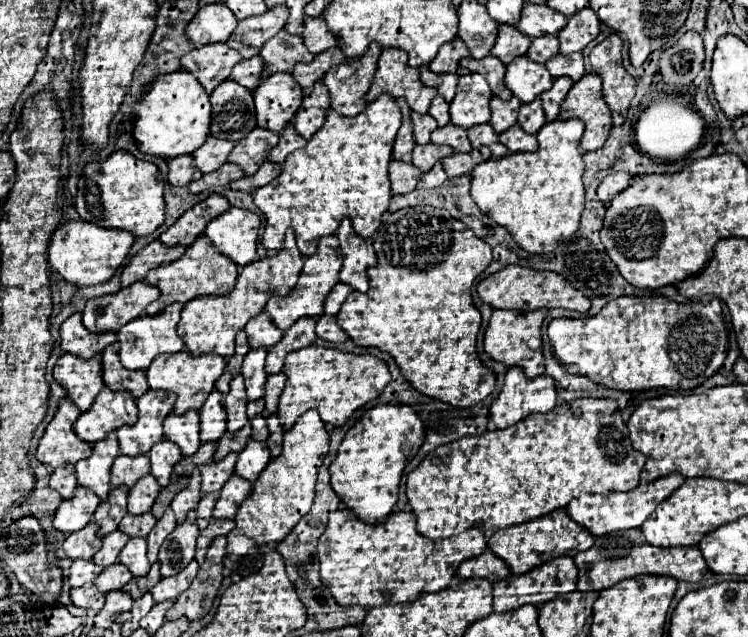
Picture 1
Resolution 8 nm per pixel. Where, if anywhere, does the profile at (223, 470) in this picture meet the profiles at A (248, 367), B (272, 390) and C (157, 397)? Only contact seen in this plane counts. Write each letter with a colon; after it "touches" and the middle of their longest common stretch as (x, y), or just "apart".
A: apart
B: apart
C: apart

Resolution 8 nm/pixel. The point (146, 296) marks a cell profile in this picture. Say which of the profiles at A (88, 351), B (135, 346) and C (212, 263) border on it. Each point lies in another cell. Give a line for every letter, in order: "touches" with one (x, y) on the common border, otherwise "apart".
A: touches (89, 330)
B: touches (130, 322)
C: touches (157, 297)

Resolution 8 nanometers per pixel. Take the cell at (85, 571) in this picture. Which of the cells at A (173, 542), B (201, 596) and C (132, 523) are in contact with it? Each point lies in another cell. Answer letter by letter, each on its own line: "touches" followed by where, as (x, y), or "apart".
A: apart
B: apart
C: apart

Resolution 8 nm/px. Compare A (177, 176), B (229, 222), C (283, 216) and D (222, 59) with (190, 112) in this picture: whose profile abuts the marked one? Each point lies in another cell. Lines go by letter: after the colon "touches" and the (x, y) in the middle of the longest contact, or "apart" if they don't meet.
A: touches (179, 157)
B: apart
C: apart
D: touches (197, 79)

